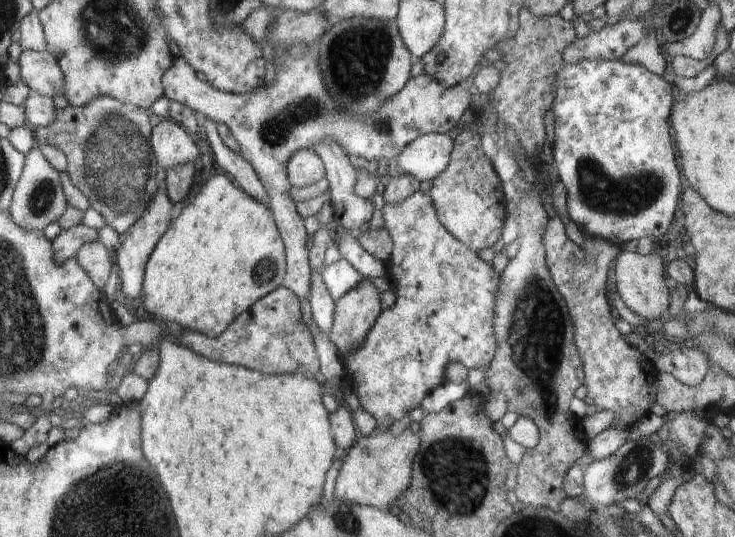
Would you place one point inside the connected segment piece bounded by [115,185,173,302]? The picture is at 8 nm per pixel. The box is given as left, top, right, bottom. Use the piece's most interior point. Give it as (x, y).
(141, 238)

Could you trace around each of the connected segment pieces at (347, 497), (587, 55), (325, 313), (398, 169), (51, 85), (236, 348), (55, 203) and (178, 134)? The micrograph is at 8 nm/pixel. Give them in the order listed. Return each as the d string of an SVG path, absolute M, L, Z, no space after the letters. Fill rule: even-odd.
M383 427L383 430L380 429L381 432L375 433L375 436L358 435L356 442L348 449L348 455L341 460L341 474L337 482L334 482L335 497L340 502L389 511L398 496L412 484L412 463L421 438L418 433L412 434L408 430L398 436L389 433L389 428Z
M640 18L633 20L620 19L612 25L605 25L602 30L598 30L598 32L590 31L584 38L577 38L571 46L563 50L563 61L572 65L580 63L585 59L601 59L608 61L621 59L632 46L635 46L639 41L643 40L646 29L646 25Z
M322 271L311 272L308 304L310 304L316 328L320 328L320 334L330 338L330 330L334 326L335 304L322 280Z
M441 133L420 136L397 158L382 164L381 178L385 182L392 177L411 175L420 182L432 181L448 167L453 145L452 138Z
M24 51L18 64L21 78L31 91L47 98L65 94L62 70L47 51Z
M286 286L276 288L274 292L262 296L256 304L238 316L220 336L210 338L200 332L182 330L180 342L194 352L218 360L218 362L234 362L267 375L307 374L319 378L320 362L316 354L312 336L308 333L306 323L302 319L300 301Z
M38 146L32 148L25 155L24 169L13 191L9 207L10 216L22 228L42 232L52 222L58 222L67 208L68 204L60 184L59 172L43 156Z
M172 118L162 120L151 130L152 151L164 169L193 162L199 156L195 143L195 137Z

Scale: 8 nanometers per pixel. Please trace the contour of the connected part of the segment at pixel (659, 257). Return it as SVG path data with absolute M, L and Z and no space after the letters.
M659 249L652 251L648 256L622 251L616 260L616 290L628 306L628 310L638 314L644 320L644 325L668 312L670 296L664 281L664 260L665 257Z

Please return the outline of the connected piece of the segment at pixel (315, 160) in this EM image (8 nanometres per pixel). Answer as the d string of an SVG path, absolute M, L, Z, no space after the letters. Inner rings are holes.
M303 149L290 158L287 176L291 186L306 187L325 178L322 160L312 149Z

